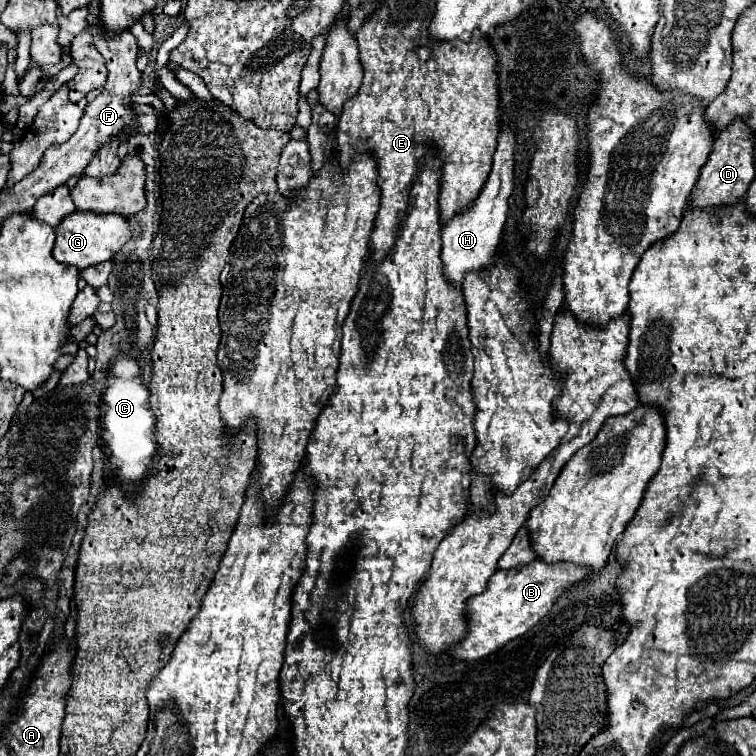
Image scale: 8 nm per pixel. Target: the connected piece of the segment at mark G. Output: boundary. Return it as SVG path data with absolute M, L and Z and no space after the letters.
M74 211L56 227L56 245L52 251L52 257L58 263L68 263L78 269L86 269L90 265L104 263L122 249L122 245L130 239L130 227L126 225L126 219L118 213L110 215L96 215L86 211Z

